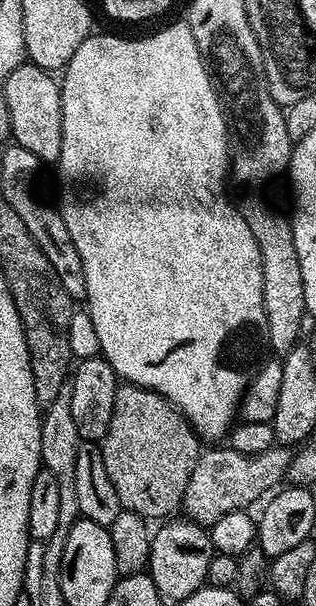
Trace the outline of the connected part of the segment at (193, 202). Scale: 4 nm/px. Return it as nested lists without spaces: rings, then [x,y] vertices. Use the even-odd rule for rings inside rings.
[[[189,22],[174,23],[171,27],[166,27],[163,31],[156,32],[155,35],[144,36],[143,39],[121,39],[118,35],[92,33],[82,42],[80,49],[76,49],[76,53],[72,53],[69,63],[66,64],[61,72],[60,86],[62,88],[62,148],[56,164],[56,170],[58,170],[58,199],[56,198],[56,206],[64,225],[68,225],[68,233],[72,233],[72,241],[76,245],[76,253],[80,253],[80,261],[84,265],[84,281],[86,282],[84,303],[92,317],[92,325],[96,325],[96,333],[100,337],[101,356],[109,361],[119,380],[135,383],[137,387],[152,389],[156,393],[163,395],[168,402],[174,404],[182,412],[182,416],[193,425],[194,432],[197,433],[199,440],[218,439],[221,435],[223,438],[229,432],[236,416],[239,414],[242,395],[246,391],[246,384],[241,382],[239,375],[230,375],[230,371],[226,371],[218,364],[218,347],[222,347],[222,339],[226,339],[226,331],[234,331],[234,327],[238,327],[238,323],[266,323],[266,318],[264,317],[264,293],[262,292],[262,258],[260,257],[260,245],[256,241],[256,237],[252,237],[252,229],[248,229],[248,221],[242,216],[242,212],[237,206],[234,208],[230,204],[230,199],[226,196],[225,189],[222,188],[226,183],[226,175],[228,179],[228,172],[232,167],[232,140],[228,134],[228,115],[224,110],[223,104],[222,107],[218,104],[220,95],[216,90],[215,80],[212,78],[211,72],[206,70],[206,63],[196,45],[196,37],[192,37],[192,29]]]

